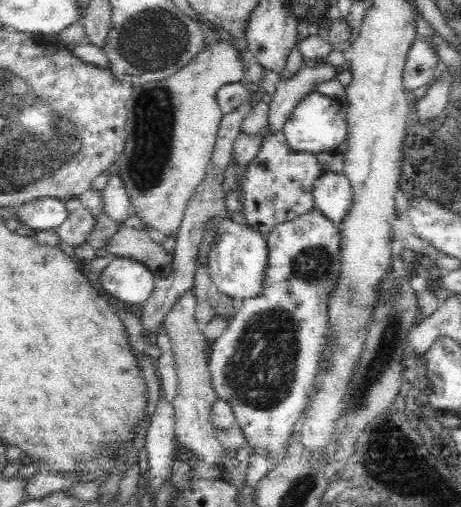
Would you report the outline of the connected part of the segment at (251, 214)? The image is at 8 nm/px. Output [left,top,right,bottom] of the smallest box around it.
[236,101,322,235]

